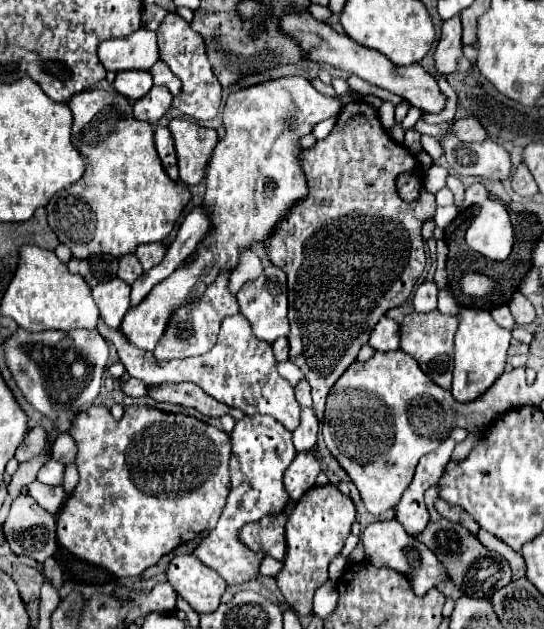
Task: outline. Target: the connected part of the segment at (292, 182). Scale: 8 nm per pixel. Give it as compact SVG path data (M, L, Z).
M303 76L277 78L229 94L223 108L225 136L213 148L205 176L207 190L203 208L213 228L201 238L191 258L181 262L139 306L125 314L121 330L129 342L137 348L153 350L165 334L173 312L199 302L219 274L233 272L239 266L243 250L251 250L253 244L265 246L293 206L309 196L301 166L301 138L311 134L317 122L335 116L337 110L341 110L339 102L321 96Z

